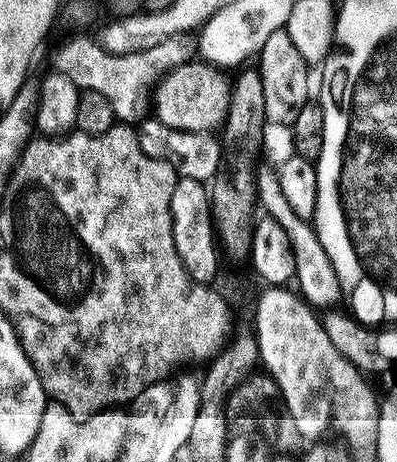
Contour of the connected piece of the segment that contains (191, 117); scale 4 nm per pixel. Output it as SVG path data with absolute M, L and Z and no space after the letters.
M194 62L183 63L158 84L152 101L152 111L161 123L172 129L213 132L226 122L232 79L223 68L213 63Z

